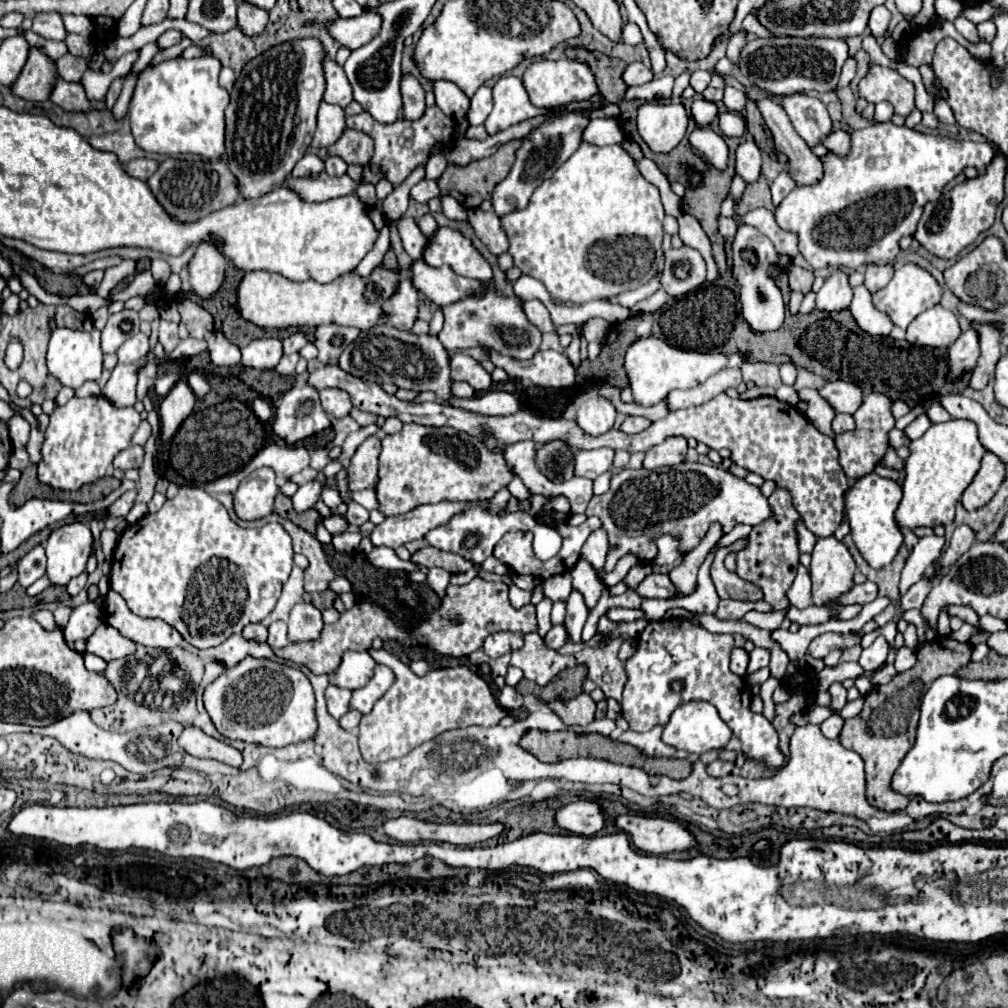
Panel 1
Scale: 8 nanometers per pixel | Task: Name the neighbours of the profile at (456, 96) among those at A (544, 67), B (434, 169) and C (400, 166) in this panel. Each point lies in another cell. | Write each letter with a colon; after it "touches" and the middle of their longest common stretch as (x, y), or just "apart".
A: apart
B: apart
C: touches (445, 113)

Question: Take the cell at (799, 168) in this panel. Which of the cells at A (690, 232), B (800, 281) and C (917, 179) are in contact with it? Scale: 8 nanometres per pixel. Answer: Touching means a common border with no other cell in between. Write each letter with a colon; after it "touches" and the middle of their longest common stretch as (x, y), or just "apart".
A: apart
B: apart
C: touches (819, 180)

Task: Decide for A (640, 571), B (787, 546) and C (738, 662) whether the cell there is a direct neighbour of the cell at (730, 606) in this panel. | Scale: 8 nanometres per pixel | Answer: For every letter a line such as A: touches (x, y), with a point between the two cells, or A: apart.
A: apart
B: touches (769, 604)
C: apart

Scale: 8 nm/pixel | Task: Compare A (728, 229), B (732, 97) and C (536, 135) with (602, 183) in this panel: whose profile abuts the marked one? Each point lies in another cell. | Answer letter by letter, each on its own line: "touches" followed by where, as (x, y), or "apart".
A: apart
B: apart
C: touches (543, 181)

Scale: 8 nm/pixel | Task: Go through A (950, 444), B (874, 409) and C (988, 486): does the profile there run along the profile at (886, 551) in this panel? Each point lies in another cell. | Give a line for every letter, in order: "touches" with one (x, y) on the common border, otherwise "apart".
A: touches (897, 506)
B: touches (863, 476)
C: apart

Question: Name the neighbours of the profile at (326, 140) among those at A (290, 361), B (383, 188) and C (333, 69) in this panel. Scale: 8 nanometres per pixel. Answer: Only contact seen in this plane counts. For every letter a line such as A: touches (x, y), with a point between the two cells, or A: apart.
A: apart
B: apart
C: touches (333, 103)

